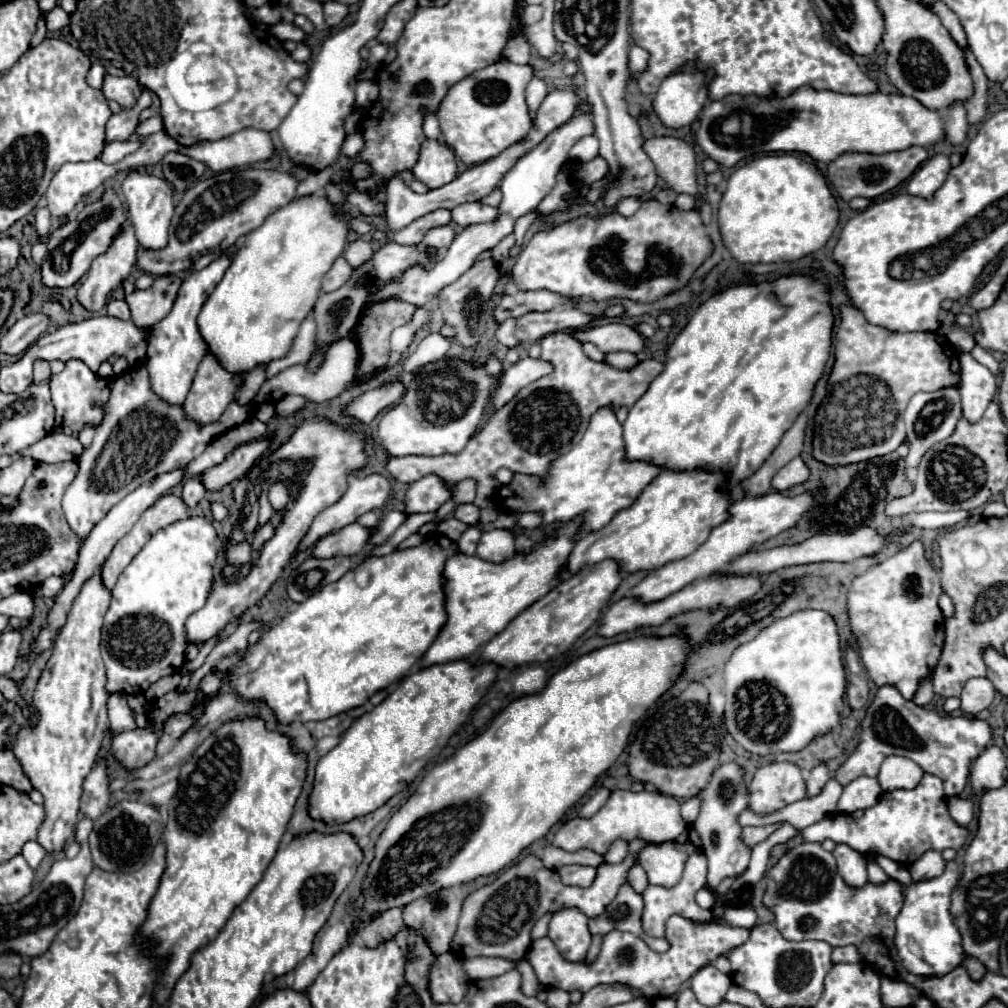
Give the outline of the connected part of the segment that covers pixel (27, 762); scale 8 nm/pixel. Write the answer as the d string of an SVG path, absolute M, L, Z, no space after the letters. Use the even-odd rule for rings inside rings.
M96 570L74 598L66 624L58 634L52 656L36 686L34 708L40 720L34 728L20 730L14 746L14 754L24 772L44 796L44 820L38 828L36 842L48 854L62 852L68 838L74 836L82 782L94 768L104 732L108 730L106 702L110 694L106 692L106 670L100 658L100 628L110 598L110 590L102 584L102 572Z

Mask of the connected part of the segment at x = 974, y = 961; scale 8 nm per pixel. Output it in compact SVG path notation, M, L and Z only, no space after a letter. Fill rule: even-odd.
M966 956L966 958L962 960L962 966L968 970L970 978L972 978L972 980L976 980L976 982L980 982L980 980L984 978L984 974L988 972L988 970L986 970L986 966L984 966L978 958L972 958L972 956Z

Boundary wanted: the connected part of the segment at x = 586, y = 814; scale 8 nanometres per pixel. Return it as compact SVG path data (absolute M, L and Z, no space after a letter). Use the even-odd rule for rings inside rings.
M600 788L594 796L590 796L588 798L588 802L580 808L580 812L578 812L578 816L580 818L592 818L604 804L606 804L606 800L610 798L610 790L606 790L606 788Z

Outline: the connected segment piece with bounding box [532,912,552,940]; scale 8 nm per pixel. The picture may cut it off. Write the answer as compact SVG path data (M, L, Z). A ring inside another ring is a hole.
M544 914L536 924L534 924L534 928L532 928L532 938L536 940L536 938L542 938L546 932L548 932L548 922L550 922L550 918L552 918L552 914Z

